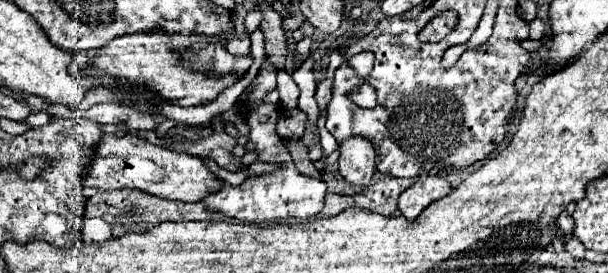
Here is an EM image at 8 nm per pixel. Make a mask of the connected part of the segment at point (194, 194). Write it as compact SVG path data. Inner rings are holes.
M105 135L101 147L97 147L97 159L93 161L93 171L85 177L85 187L95 189L139 189L163 199L177 199L195 203L201 201L209 191L217 191L217 177L203 165L199 157L177 153L159 145L139 139L135 135L115 137Z

